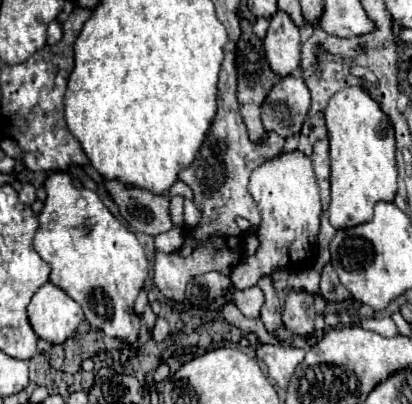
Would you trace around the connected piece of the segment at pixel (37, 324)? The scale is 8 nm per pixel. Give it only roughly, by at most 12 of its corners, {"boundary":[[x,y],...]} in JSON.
{"boundary":[[46,282],[28,304],[38,338],[66,342],[84,312]]}

